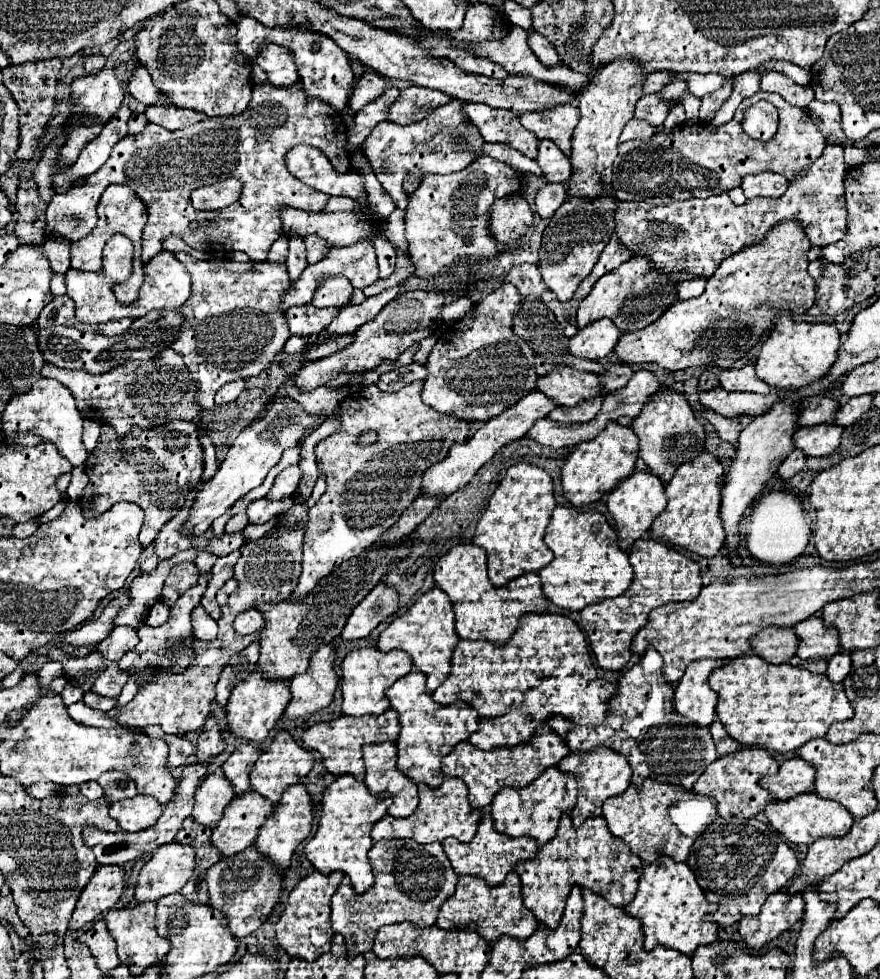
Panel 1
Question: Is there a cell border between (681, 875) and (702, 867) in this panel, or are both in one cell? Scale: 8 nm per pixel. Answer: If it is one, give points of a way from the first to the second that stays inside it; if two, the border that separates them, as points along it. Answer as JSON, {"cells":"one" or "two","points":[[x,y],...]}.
{"cells":"two","points":[[687,861],[706,898],[716,905],[715,912],[711,913],[708,918],[712,922],[719,924],[721,928]]}

